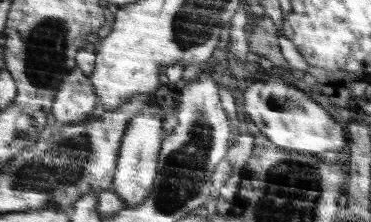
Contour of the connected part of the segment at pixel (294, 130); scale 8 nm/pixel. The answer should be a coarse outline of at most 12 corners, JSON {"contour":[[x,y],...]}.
{"contour":[[270,75],[242,92],[279,149],[338,152],[344,130],[304,91]]}

